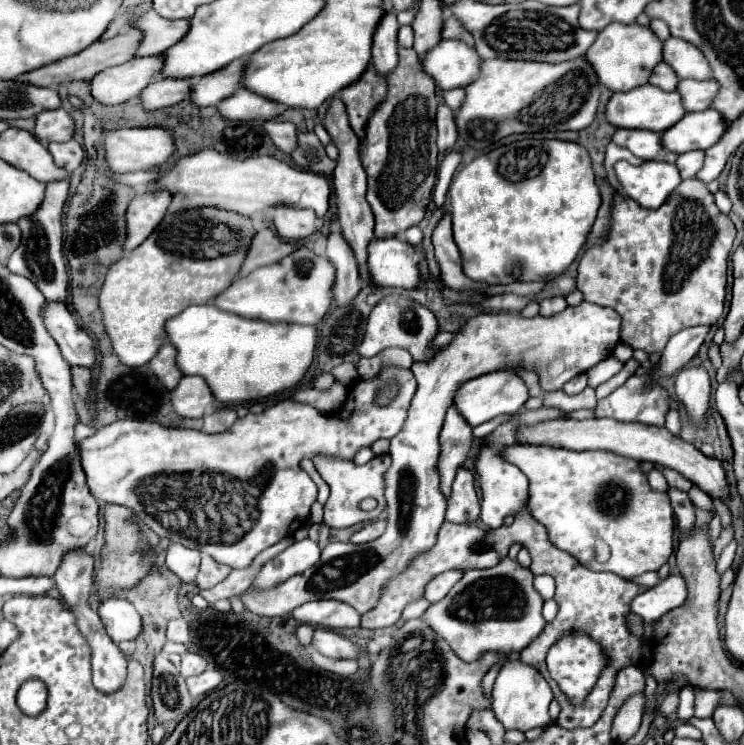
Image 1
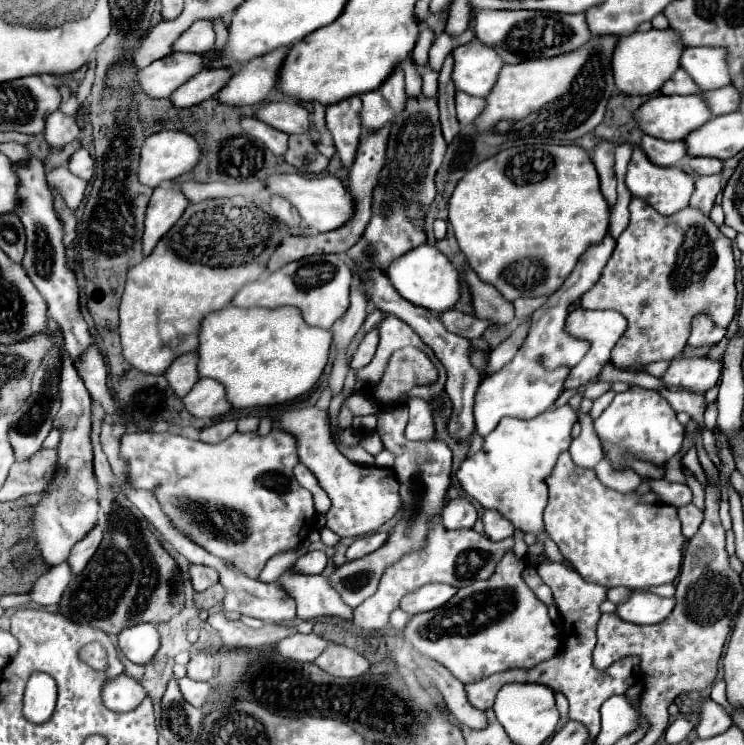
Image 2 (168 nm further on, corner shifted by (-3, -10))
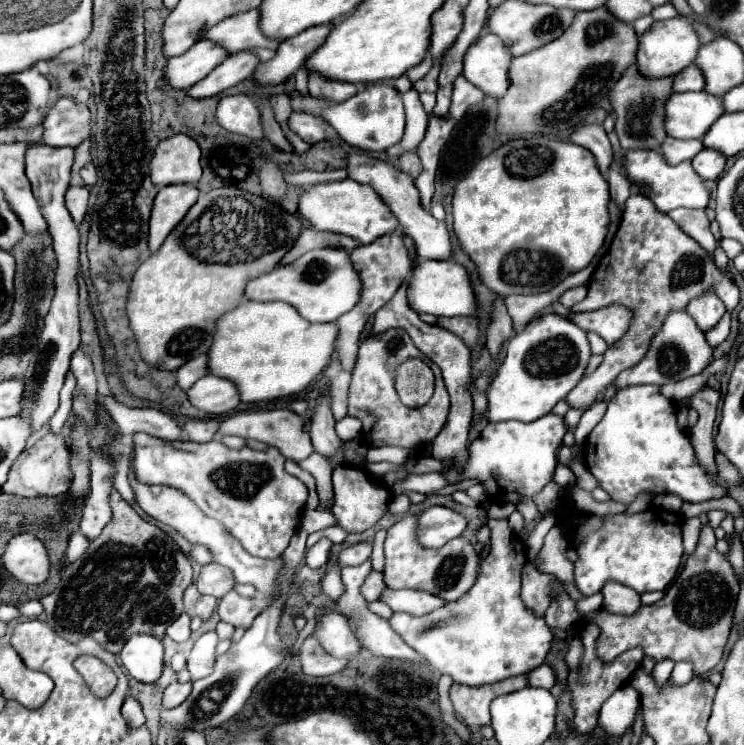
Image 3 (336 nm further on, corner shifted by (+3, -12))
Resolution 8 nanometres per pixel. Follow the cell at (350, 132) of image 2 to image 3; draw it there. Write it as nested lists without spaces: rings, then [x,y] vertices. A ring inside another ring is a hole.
[[[315,74],[309,76],[309,94],[319,98],[319,100],[329,100],[329,102],[341,102],[357,94],[355,84],[343,84],[343,82],[329,82],[323,80]]]

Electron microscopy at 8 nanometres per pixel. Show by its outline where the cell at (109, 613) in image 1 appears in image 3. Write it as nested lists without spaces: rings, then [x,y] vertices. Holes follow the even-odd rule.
[[[133,634],[119,658],[127,672],[139,682],[157,682],[163,670],[163,644],[151,634]]]

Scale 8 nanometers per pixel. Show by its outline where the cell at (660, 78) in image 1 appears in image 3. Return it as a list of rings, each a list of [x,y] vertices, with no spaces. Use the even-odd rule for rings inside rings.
[[[687,66],[683,72],[673,76],[673,92],[689,92],[703,90],[703,74],[697,66]]]

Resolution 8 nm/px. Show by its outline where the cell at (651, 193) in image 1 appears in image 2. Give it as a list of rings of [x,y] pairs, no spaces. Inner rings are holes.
[[[631,144],[631,148],[633,148],[633,156],[631,156],[631,162],[627,168],[627,186],[629,186],[631,194],[645,198],[663,216],[671,216],[671,214],[683,210],[689,204],[689,198],[695,190],[695,178],[677,166],[661,168],[661,166],[649,162],[645,152],[639,150],[637,144]]]

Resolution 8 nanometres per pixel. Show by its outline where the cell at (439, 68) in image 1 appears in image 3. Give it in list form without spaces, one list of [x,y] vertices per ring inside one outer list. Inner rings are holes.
[[[485,34],[477,38],[465,52],[463,76],[485,92],[485,96],[499,98],[509,86],[509,62],[511,54],[507,46],[495,34]]]

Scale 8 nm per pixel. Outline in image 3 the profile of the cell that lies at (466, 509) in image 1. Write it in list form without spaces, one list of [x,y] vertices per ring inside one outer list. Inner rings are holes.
[[[433,506],[419,516],[417,538],[427,548],[439,548],[445,542],[461,536],[465,526],[467,520],[463,514],[445,506]]]

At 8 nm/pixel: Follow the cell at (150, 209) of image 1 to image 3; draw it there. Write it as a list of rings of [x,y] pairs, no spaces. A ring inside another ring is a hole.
[[[173,184],[159,188],[149,220],[149,252],[157,252],[167,234],[181,222],[185,212],[197,202],[199,190],[193,184]]]

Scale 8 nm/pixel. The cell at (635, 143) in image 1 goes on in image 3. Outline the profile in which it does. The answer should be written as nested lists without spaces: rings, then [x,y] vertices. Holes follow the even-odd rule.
[[[667,138],[661,146],[659,152],[669,164],[679,164],[683,160],[691,160],[697,152],[703,150],[701,140],[677,140],[677,138]]]

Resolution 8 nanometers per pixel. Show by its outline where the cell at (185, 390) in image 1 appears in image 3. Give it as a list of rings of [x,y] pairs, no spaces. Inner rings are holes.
[[[203,376],[201,380],[197,380],[189,390],[187,390],[189,402],[209,414],[209,416],[223,416],[233,412],[239,406],[239,394],[237,388],[225,380],[225,378],[217,378],[217,376]]]

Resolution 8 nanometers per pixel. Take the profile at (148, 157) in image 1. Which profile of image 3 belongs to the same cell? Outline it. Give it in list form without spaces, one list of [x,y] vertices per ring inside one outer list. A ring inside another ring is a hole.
[[[175,134],[157,144],[149,160],[149,176],[155,186],[195,184],[201,178],[201,150],[187,134]]]

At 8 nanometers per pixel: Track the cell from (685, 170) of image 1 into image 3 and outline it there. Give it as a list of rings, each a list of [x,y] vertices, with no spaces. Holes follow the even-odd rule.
[[[703,150],[691,160],[691,166],[695,166],[695,172],[703,180],[717,180],[725,168],[725,160],[727,158],[717,150]]]

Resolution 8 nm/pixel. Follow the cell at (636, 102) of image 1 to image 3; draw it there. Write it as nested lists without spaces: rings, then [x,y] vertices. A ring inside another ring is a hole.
[[[677,92],[665,104],[667,134],[679,140],[701,138],[723,114],[721,98],[707,92]]]

